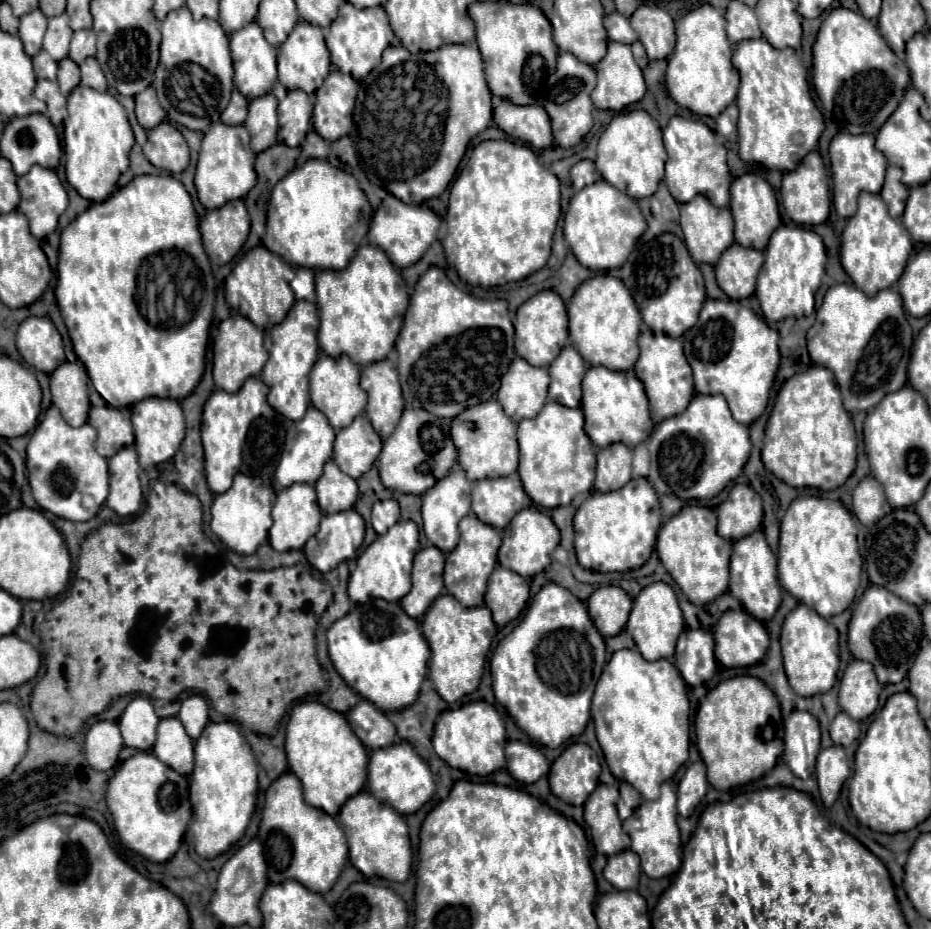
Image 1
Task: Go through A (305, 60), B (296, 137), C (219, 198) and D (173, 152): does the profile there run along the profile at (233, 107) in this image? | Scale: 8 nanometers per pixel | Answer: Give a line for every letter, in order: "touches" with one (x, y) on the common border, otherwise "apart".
A: apart
B: apart
C: touches (230, 124)
D: apart

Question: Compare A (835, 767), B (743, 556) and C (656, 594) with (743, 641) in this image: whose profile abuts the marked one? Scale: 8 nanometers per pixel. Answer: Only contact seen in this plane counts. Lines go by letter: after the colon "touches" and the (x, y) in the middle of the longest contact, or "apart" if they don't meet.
A: apart
B: touches (752, 616)
C: apart

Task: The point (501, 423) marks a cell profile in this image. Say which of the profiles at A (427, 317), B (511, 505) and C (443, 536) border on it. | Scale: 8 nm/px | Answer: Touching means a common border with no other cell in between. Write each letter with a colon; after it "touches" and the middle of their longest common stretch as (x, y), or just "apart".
A: touches (472, 406)
B: touches (494, 477)
C: touches (465, 474)

